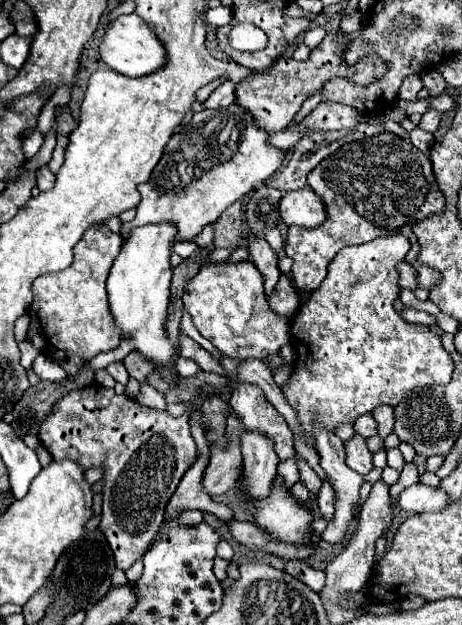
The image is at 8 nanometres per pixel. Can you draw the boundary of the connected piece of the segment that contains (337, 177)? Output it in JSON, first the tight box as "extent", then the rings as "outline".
{"extent":[284,132,446,292],"outline":[[[382,132],[372,138],[344,144],[338,152],[334,152],[334,156],[328,156],[310,172],[308,184],[322,196],[328,218],[316,228],[289,227],[284,250],[286,256],[294,260],[290,276],[300,292],[312,292],[322,284],[328,274],[330,260],[344,246],[370,242],[378,236],[390,234],[404,234],[410,240],[412,248],[408,252],[408,264],[418,270],[418,286],[430,290],[438,282],[440,274],[416,260],[420,246],[412,234],[412,226],[428,216],[442,214],[446,198],[436,184],[430,158],[414,148],[408,136]]]}

